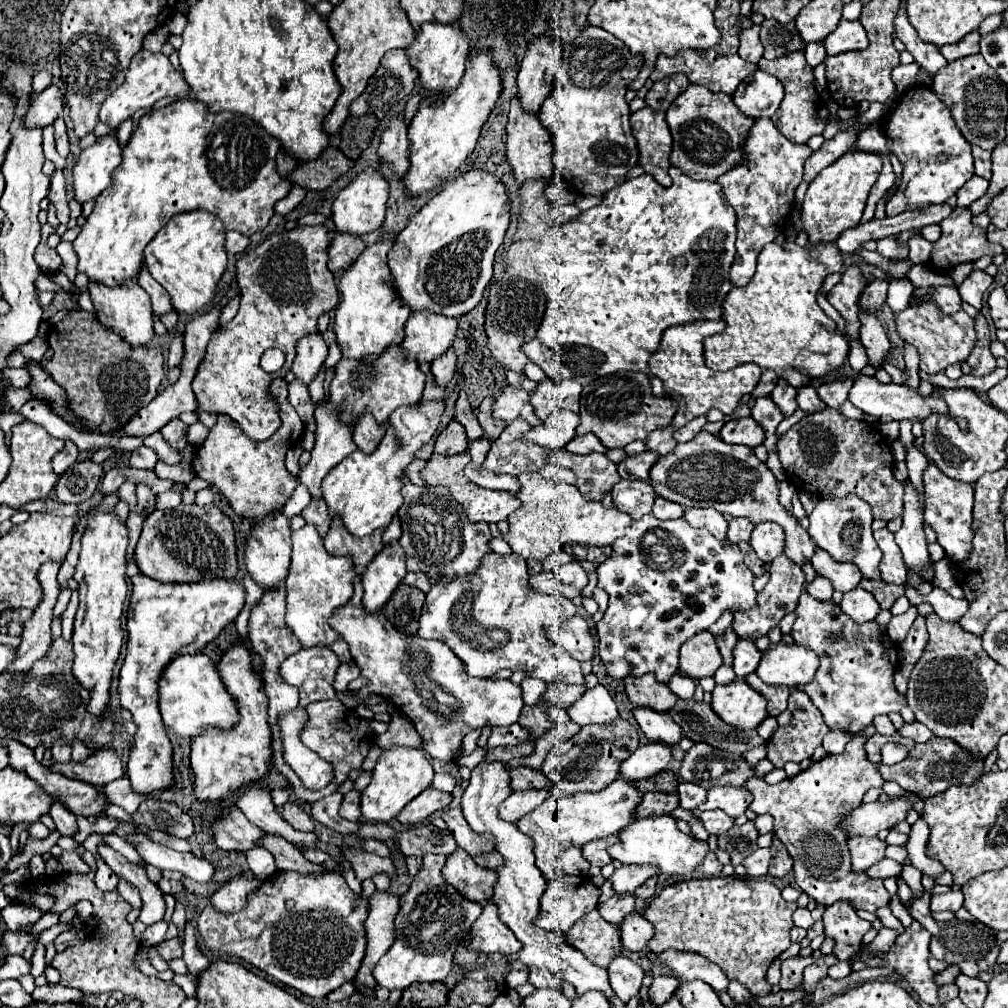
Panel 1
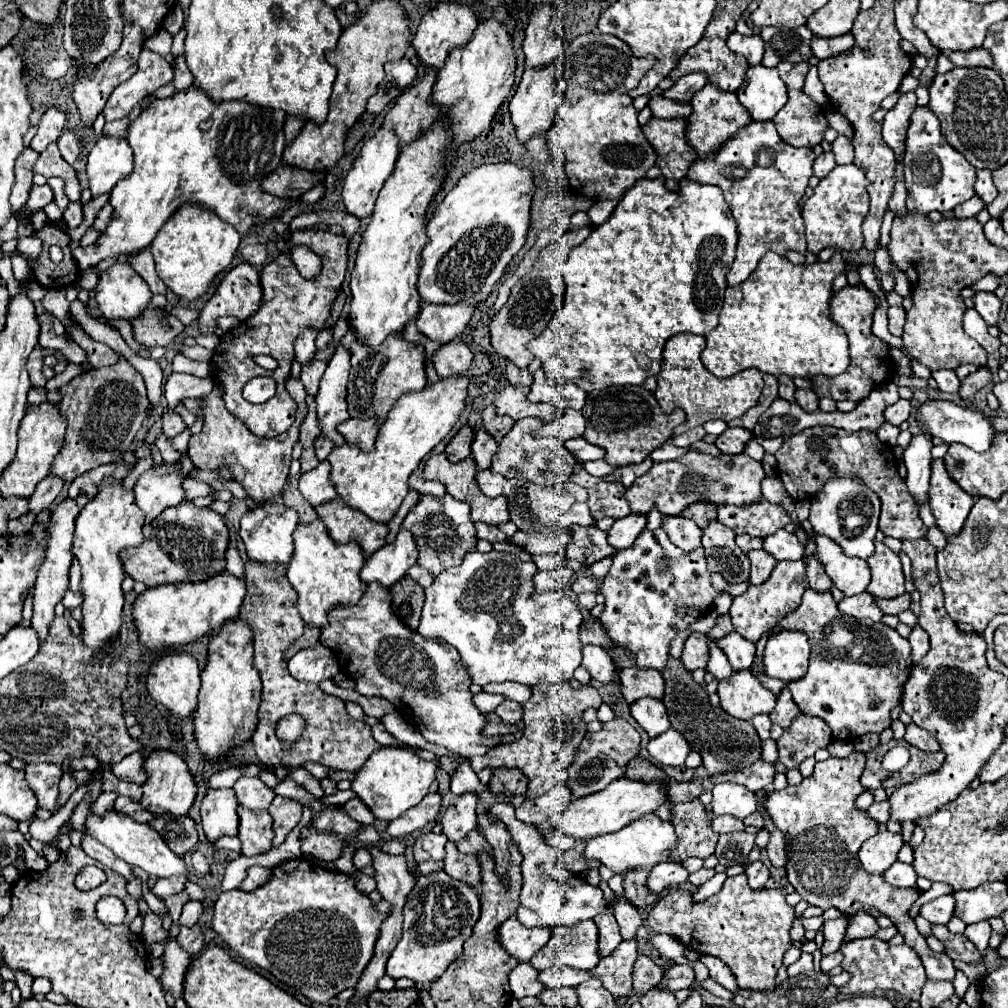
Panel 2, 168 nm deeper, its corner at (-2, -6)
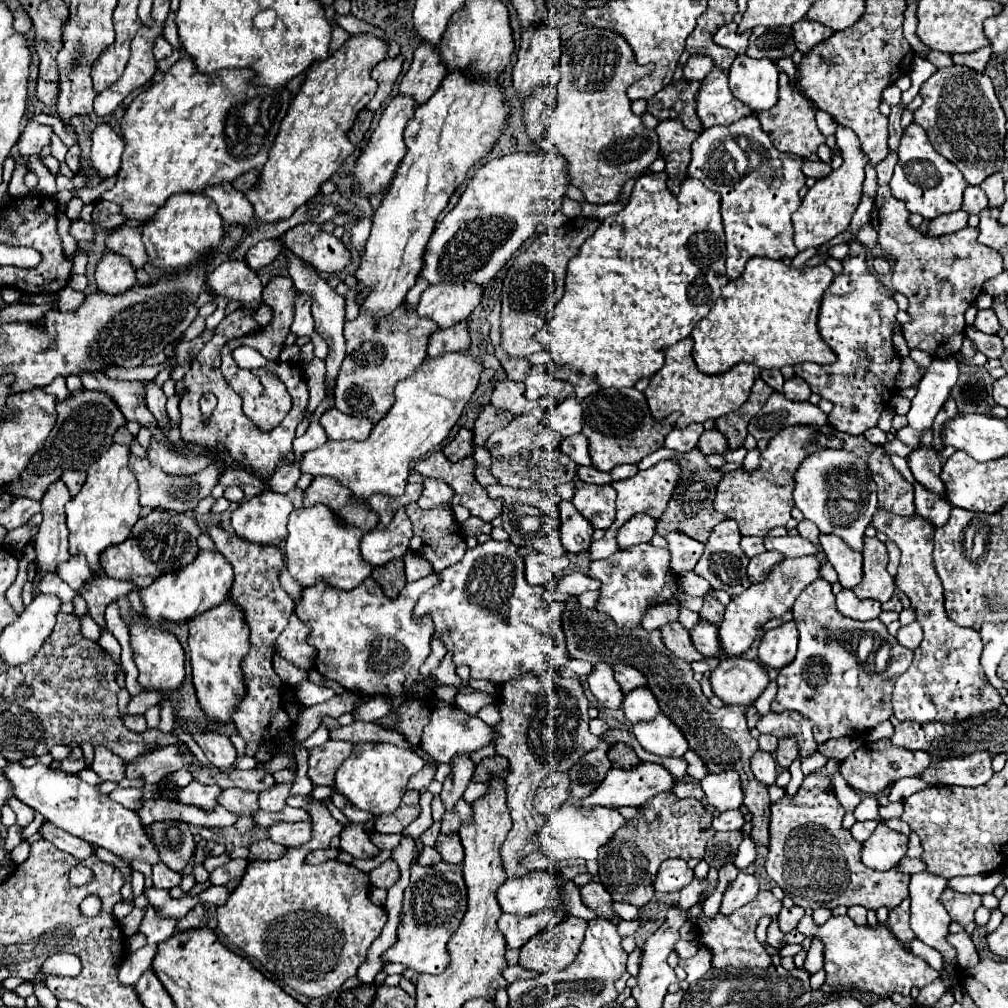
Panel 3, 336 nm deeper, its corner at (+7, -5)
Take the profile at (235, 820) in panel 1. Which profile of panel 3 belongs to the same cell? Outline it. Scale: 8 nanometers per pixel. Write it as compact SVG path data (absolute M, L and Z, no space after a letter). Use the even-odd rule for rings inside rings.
M191 781L187 787L181 789L179 801L185 805L195 805L195 807L201 807L205 811L211 811L217 805L219 791L223 791L223 789L215 787L215 785L201 785L197 781Z

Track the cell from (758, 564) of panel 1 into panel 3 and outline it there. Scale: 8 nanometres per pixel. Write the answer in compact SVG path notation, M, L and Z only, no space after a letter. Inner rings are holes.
M763 551L759 555L755 555L751 561L749 561L749 567L747 567L747 575L749 575L749 581L751 583L759 583L767 573L769 569L779 563L783 559L783 555L779 555L777 551Z

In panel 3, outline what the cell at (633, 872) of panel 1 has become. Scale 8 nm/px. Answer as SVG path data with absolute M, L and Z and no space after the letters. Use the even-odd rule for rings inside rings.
M667 859L661 863L657 875L655 875L655 891L681 891L681 887L687 887L693 879L693 869L687 867L683 859Z

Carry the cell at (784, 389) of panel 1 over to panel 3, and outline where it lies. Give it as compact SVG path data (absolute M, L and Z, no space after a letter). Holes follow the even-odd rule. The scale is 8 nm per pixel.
M771 369L771 371L761 371L761 379L777 393L783 393L783 375L779 369Z

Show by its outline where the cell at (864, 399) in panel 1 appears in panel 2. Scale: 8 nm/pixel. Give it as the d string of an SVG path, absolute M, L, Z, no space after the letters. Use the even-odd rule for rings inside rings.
M928 402L924 406L920 406L920 414L918 414L918 422L922 424L922 428L926 432L930 432L932 436L942 438L946 444L964 444L976 452L986 452L996 438L996 428L992 426L992 420L982 416L976 410L968 410L962 406L956 406L952 402Z

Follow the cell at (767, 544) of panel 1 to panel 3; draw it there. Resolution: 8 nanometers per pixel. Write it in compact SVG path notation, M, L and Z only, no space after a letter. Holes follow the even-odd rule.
M795 535L795 537L765 537L765 549L779 551L783 557L803 557L803 555L813 555L817 549L807 543L807 539Z

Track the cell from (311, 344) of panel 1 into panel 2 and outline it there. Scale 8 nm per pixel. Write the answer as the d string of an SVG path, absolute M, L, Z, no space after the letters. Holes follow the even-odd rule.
M306 328L298 338L296 338L296 346L294 346L294 350L296 350L296 360L300 362L300 364L306 364L308 360L312 360L314 358L314 354L316 354L316 328Z

